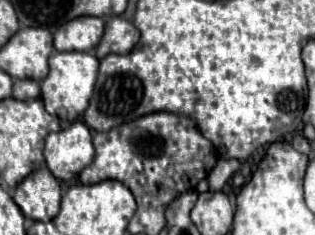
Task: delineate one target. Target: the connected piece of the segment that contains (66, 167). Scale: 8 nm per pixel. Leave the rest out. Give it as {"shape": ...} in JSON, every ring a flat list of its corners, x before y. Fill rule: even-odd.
{"shape":[[76,121,68,129,50,133,46,137,44,159,56,179,74,179,94,159,90,129,82,121]]}

